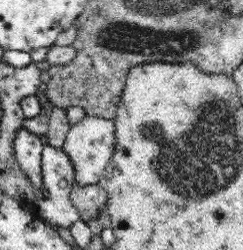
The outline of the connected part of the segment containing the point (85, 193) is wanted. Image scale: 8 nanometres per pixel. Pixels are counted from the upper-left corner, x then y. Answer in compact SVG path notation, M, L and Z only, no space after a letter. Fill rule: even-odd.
M98 184L74 186L72 202L74 202L74 208L82 212L80 220L84 222L98 220L98 212L106 210L106 200L108 200L108 192Z

